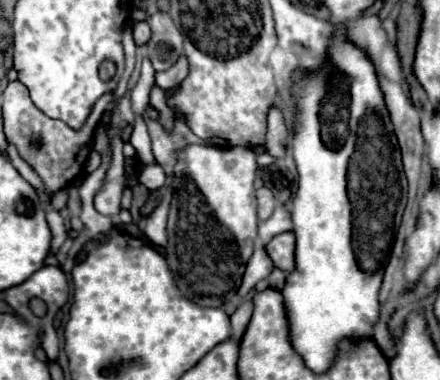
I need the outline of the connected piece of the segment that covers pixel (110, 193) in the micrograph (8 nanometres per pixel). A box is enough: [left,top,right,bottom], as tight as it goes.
[94,135,124,217]

